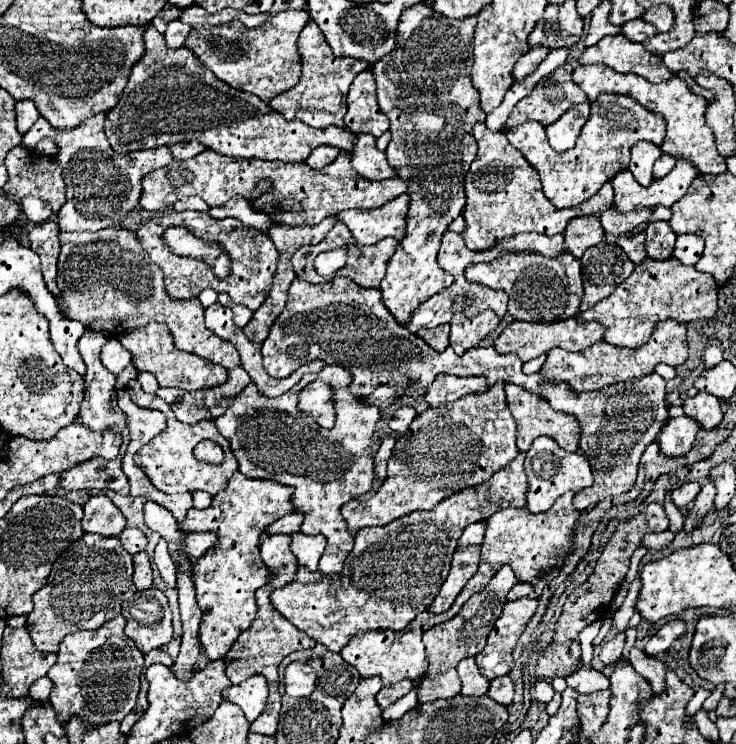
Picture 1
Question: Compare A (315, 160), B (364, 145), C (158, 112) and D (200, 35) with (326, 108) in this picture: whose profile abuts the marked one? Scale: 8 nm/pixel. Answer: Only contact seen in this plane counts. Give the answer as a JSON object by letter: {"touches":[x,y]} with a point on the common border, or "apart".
{"A":"apart","B":"apart","C":{"touches":[301,121]},"D":{"touches":[300,66]}}

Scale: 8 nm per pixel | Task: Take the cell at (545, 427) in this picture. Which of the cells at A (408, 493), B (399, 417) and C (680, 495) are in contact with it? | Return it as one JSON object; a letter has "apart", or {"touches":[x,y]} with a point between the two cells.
{"A":{"touches":[514,422]},"B":"apart","C":"apart"}

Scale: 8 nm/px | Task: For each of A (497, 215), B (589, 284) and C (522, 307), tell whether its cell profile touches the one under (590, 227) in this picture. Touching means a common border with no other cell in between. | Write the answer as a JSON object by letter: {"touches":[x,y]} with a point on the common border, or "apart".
{"A":{"touches":[580,216]},"B":{"touches":[587,249]},"C":{"touches":[571,254]}}

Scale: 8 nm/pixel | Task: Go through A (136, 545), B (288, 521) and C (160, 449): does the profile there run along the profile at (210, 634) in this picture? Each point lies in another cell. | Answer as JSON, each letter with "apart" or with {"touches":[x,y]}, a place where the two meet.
{"A":"apart","B":{"touches":[275,521]},"C":{"touches":[227,485]}}

